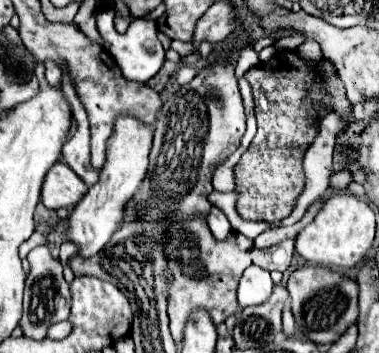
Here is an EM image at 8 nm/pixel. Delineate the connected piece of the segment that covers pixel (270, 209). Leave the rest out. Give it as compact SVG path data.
M296 50L276 52L268 64L250 68L246 72L246 80L252 88L256 104L258 132L252 138L248 152L244 152L240 162L234 166L238 192L236 210L244 220L278 222L294 210L296 198L304 190L306 178L302 160L304 152L318 134L318 122L320 116L324 116L324 96L332 96L332 110L344 118L350 118L350 102L338 74L332 74L326 80L320 74L318 64L310 64L300 58Z

